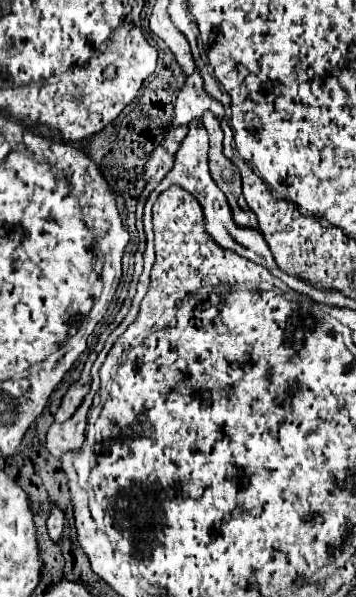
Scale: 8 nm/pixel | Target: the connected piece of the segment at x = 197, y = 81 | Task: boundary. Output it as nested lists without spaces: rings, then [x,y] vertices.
[[[195,67],[195,71],[185,79],[185,85],[179,89],[173,125],[189,125],[193,119],[201,119],[205,111],[213,111],[219,119],[223,117],[223,105],[205,91],[201,71]]]

